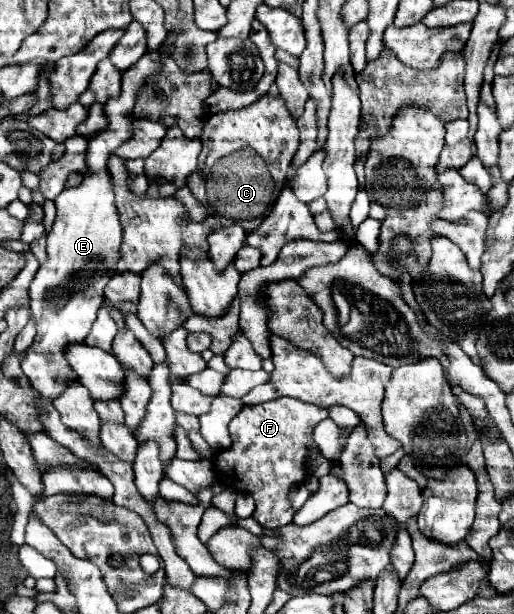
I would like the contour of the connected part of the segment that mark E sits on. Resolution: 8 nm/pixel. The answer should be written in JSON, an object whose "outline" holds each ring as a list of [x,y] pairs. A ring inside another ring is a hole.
{"outline":[[[173,30],[165,44],[159,50],[159,60],[155,62],[151,54],[143,54],[137,64],[123,72],[121,94],[107,100],[105,116],[107,130],[101,130],[87,138],[87,170],[81,172],[81,182],[77,186],[65,188],[57,198],[57,216],[53,228],[47,236],[47,260],[39,266],[31,286],[31,316],[37,324],[37,336],[31,348],[25,350],[21,360],[23,374],[29,378],[31,386],[45,398],[53,400],[63,392],[69,380],[75,380],[75,372],[69,368],[63,358],[63,348],[71,342],[83,342],[91,330],[91,324],[97,316],[99,306],[103,304],[103,288],[115,272],[115,262],[119,258],[119,248],[123,242],[123,226],[115,208],[113,178],[107,170],[107,160],[113,156],[119,144],[125,144],[131,138],[133,122],[137,120],[131,112],[135,110],[139,92],[151,76],[157,76],[163,70],[163,64],[171,52],[171,40],[179,36],[179,30]]]}

